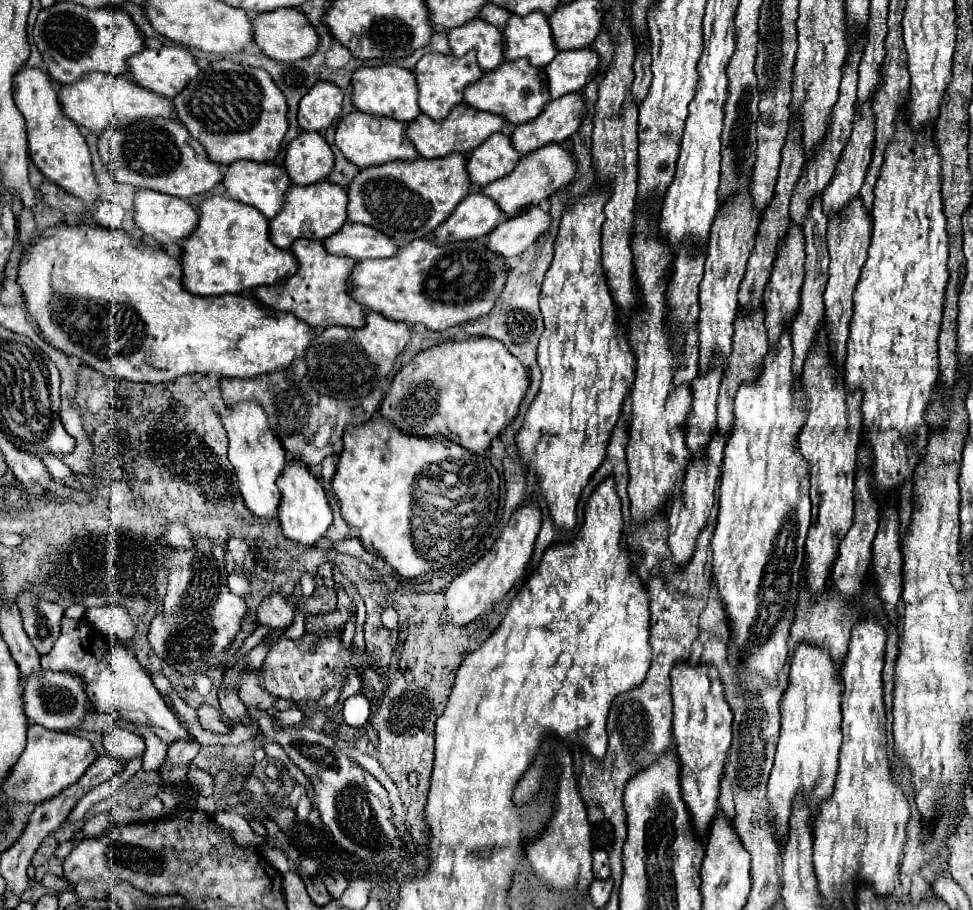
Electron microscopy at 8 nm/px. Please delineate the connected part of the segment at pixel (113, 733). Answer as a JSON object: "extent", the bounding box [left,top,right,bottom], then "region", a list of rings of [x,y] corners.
{"extent":[103,724,146,764],"region":[[[120,724],[108,726],[108,730],[103,733],[103,745],[106,753],[122,764],[132,760],[134,756],[142,756],[146,748],[144,740],[138,734]]]}

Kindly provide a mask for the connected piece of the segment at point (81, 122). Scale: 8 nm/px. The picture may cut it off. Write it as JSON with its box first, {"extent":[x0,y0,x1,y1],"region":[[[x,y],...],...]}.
{"extent":[58,72,174,134],"region":[[[90,72],[74,84],[60,86],[58,96],[60,96],[60,106],[64,108],[64,114],[70,120],[74,120],[78,126],[86,126],[94,134],[102,134],[110,124],[126,126],[130,122],[136,122],[148,116],[168,118],[174,112],[174,106],[168,98],[162,98],[150,90],[138,88],[136,84],[132,84],[128,76],[112,76],[102,72]]]}

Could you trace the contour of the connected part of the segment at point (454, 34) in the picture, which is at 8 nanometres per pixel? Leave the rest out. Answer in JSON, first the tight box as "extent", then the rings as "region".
{"extent":[448,20,504,72],"region":[[[470,20],[458,28],[448,32],[448,44],[454,56],[464,56],[470,48],[476,48],[476,60],[484,72],[496,70],[504,62],[504,36],[492,24],[484,24],[484,20]]]}

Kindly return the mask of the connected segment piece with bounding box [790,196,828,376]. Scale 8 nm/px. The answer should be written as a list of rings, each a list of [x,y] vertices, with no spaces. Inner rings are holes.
[[[816,196],[816,200],[812,200],[812,208],[808,210],[808,220],[804,220],[802,230],[804,230],[804,240],[806,240],[806,278],[802,284],[802,292],[800,292],[800,308],[790,324],[792,330],[792,342],[794,342],[794,374],[800,376],[802,374],[802,366],[804,366],[804,358],[808,354],[808,350],[812,348],[812,340],[816,338],[816,330],[820,326],[820,322],[824,320],[824,288],[828,282],[828,248],[826,248],[826,224],[828,218],[822,210],[822,196]]]

